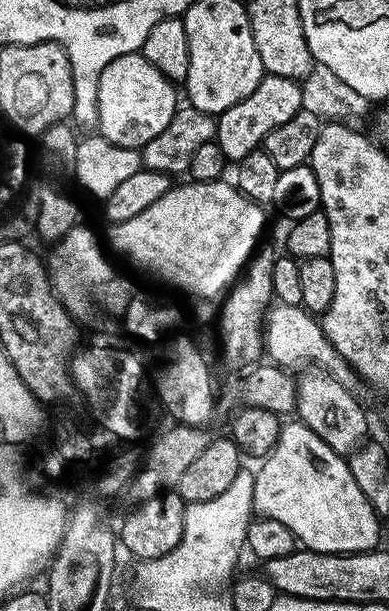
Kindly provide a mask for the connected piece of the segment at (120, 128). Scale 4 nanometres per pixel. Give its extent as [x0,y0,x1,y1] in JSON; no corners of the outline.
[97,51,181,150]

